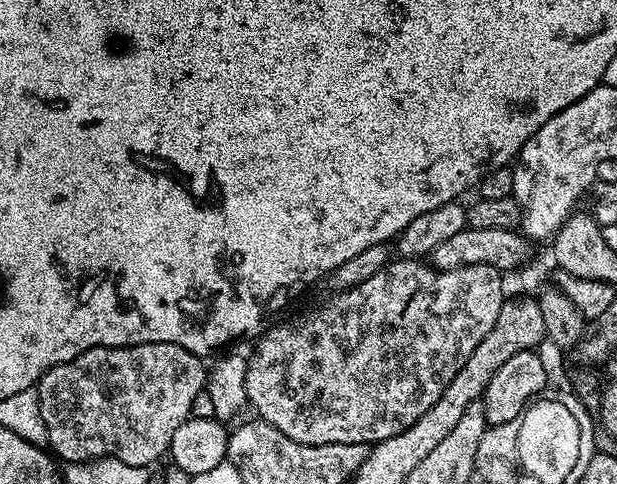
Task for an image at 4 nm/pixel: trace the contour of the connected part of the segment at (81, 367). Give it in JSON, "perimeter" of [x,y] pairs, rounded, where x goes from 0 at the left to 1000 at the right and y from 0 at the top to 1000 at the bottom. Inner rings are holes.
{"perimeter":[[[280,709],[151,717],[63,783],[63,855],[73,874],[81,934],[102,957],[186,944],[196,957],[250,963],[250,952],[276,930],[280,890],[310,862],[313,822],[332,802],[335,775],[331,740]]]}

